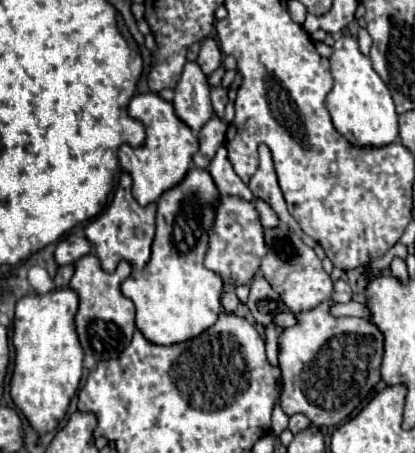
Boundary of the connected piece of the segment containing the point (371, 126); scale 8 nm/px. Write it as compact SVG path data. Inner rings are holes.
M351 35L339 37L329 61L335 85L325 99L325 107L333 119L333 127L355 147L385 147L395 143L399 125L393 97L383 79L373 71L369 57L359 51L357 39Z

